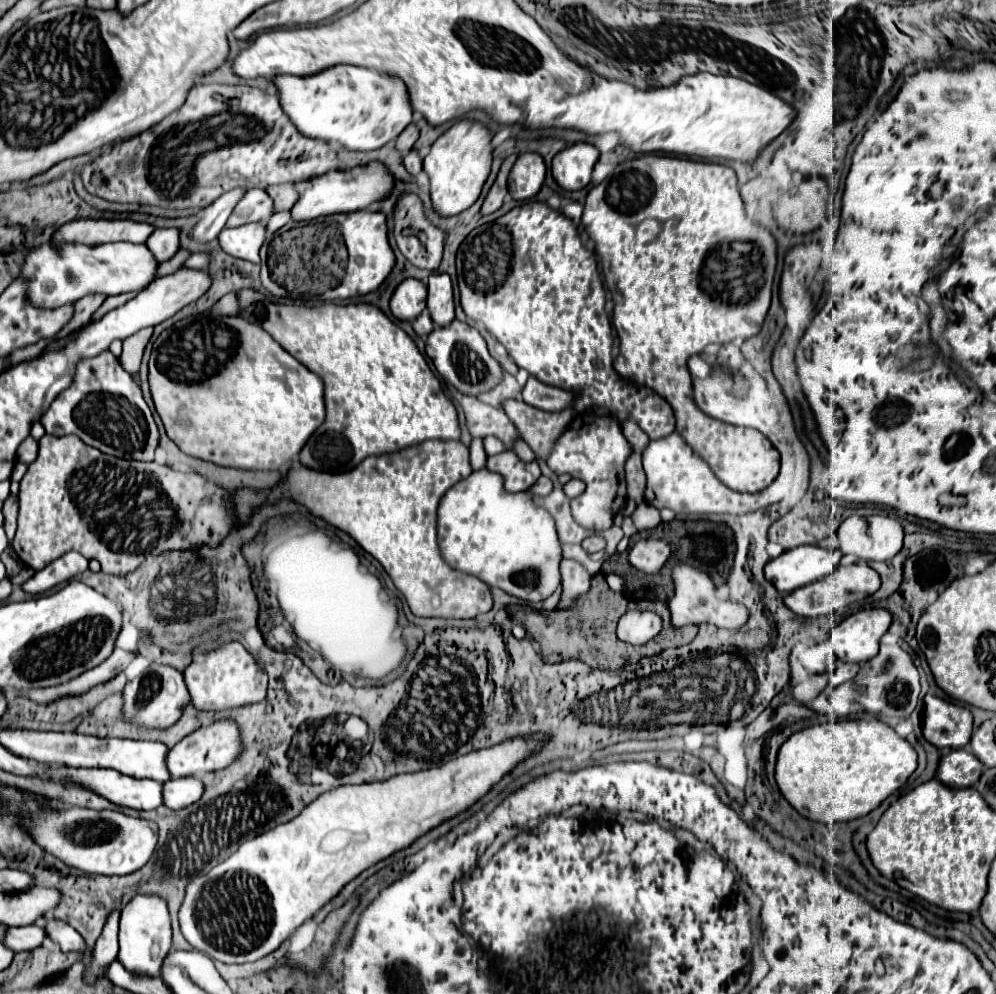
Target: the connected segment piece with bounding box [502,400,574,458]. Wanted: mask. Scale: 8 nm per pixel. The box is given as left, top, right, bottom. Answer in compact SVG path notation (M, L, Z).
M506 400L502 404L504 412L514 420L522 440L534 450L536 456L546 458L550 454L550 448L566 428L568 420L572 420L574 410L566 408L562 412L544 412L534 406L528 406L522 400Z

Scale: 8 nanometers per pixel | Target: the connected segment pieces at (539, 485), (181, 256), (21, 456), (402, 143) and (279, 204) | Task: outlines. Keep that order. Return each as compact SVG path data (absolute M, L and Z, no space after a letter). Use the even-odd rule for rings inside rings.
M540 476L538 478L538 482L528 490L530 494L540 494L540 496L546 496L546 494L550 494L552 492L552 480L550 478L546 478L546 476Z
M176 252L176 256L174 256L172 260L166 260L166 262L162 262L162 264L158 266L154 278L162 278L162 276L166 276L166 274L172 274L174 270L180 268L180 264L182 264L186 258L188 258L188 252Z
M28 436L18 448L18 460L30 464L30 462L34 462L36 454L38 454L38 442L32 436Z
M410 124L410 126L396 138L396 150L406 156L406 154L412 150L412 146L414 146L416 140L418 140L418 126L416 126L416 124Z
M292 184L272 186L272 188L268 188L268 194L270 194L270 198L276 204L276 212L282 212L282 210L292 208L292 204L298 200L298 192L294 190Z

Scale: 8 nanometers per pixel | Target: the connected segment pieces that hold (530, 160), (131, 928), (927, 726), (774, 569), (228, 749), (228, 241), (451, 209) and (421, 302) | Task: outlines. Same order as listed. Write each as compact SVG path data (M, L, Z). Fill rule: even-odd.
M522 154L518 156L510 178L508 192L514 200L530 200L538 194L546 176L546 166L540 154Z
M138 894L122 908L118 960L124 964L124 968L128 968L128 972L160 976L160 966L170 950L170 944L172 944L170 914L168 914L168 904L162 896Z
M932 694L924 696L922 734L936 748L964 748L972 736L972 714L968 708L946 702Z
M798 546L770 560L764 568L764 574L766 580L778 588L778 592L788 594L800 586L828 576L838 566L840 558L842 554L824 546Z
M222 718L208 726L200 726L184 740L180 740L168 752L168 770L172 772L172 778L202 776L206 772L216 772L220 768L226 768L228 764L234 764L240 758L240 752L244 752L244 742L238 724L232 718Z
M246 224L238 228L224 228L218 234L220 248L240 260L248 262L260 262L258 250L264 242L264 226L262 224Z
M468 120L456 122L450 130L446 130L430 148L424 158L424 172L430 180L430 200L432 208L438 216L456 216L462 210L470 208L490 174L492 164L492 148L490 148L490 132L482 124L474 124Z
M406 278L394 292L390 300L390 310L398 320L412 322L420 316L420 312L426 308L426 294L428 288L420 280Z

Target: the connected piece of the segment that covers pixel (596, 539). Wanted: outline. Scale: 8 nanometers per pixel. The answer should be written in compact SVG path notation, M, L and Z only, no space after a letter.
M592 534L592 536L584 538L582 546L584 546L586 552L598 552L598 550L604 550L606 548L606 540L600 534Z

